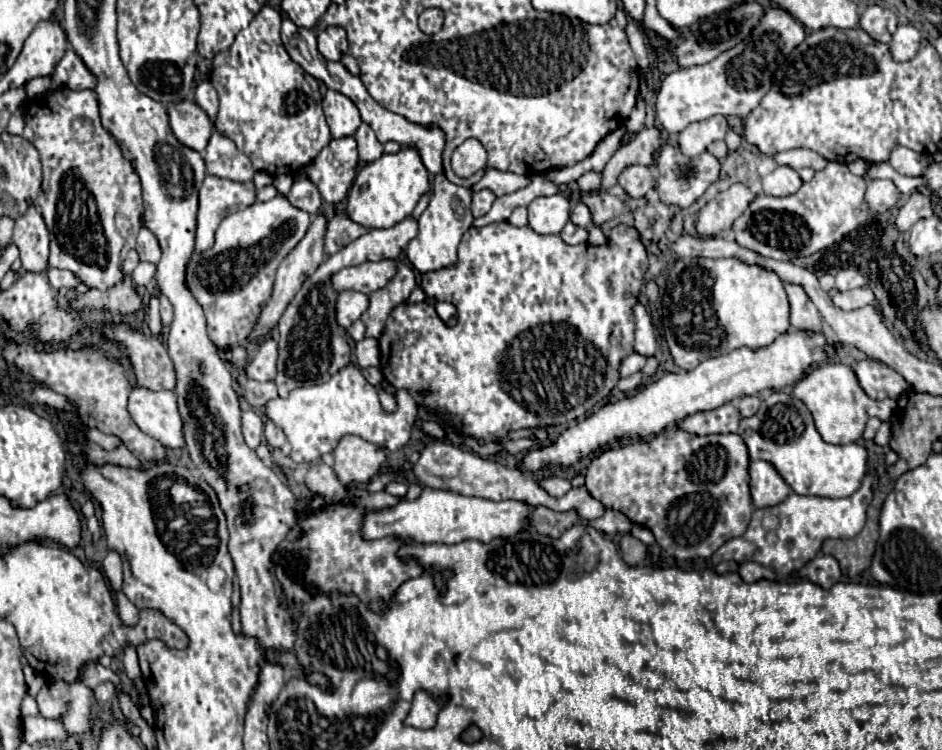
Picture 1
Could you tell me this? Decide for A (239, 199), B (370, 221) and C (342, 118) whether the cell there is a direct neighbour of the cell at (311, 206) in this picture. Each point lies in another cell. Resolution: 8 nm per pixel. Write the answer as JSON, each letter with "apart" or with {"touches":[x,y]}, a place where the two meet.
{"A":"apart","B":"apart","C":"apart"}

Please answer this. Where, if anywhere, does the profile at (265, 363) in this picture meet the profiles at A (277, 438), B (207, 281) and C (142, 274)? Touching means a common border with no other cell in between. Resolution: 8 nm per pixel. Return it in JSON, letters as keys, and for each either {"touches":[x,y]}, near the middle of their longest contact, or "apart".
{"A":"apart","B":{"touches":[263,342]},"C":"apart"}

